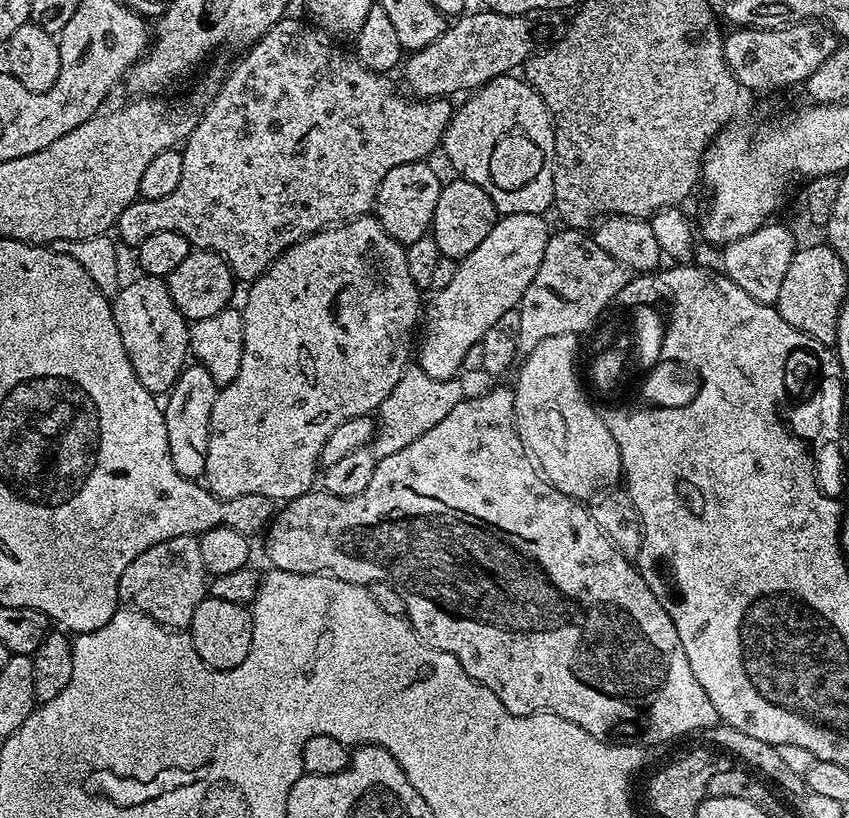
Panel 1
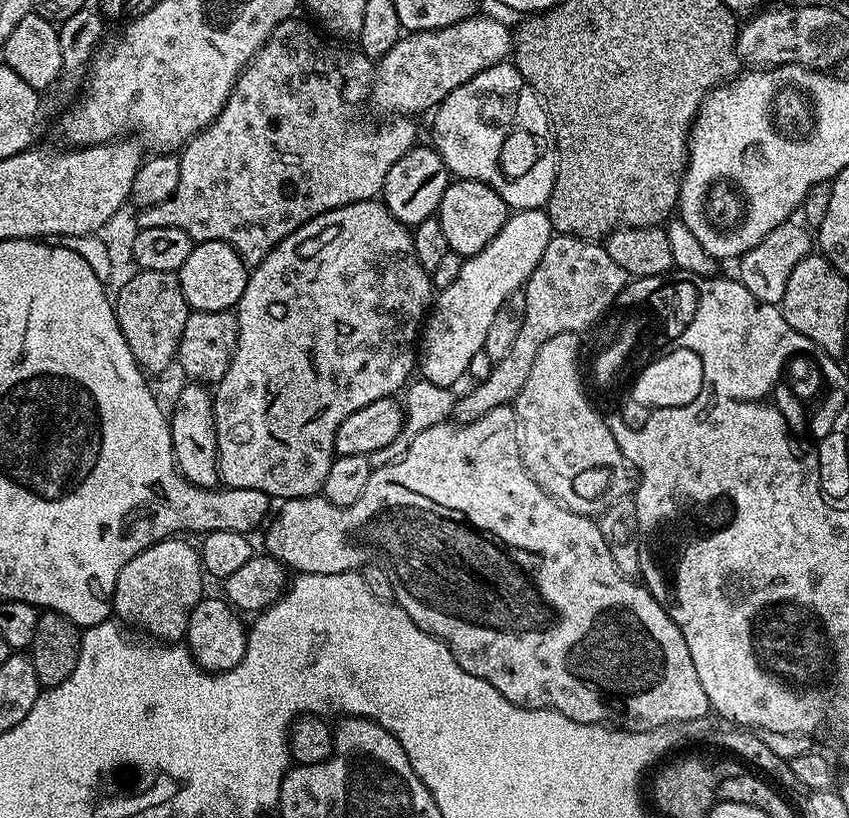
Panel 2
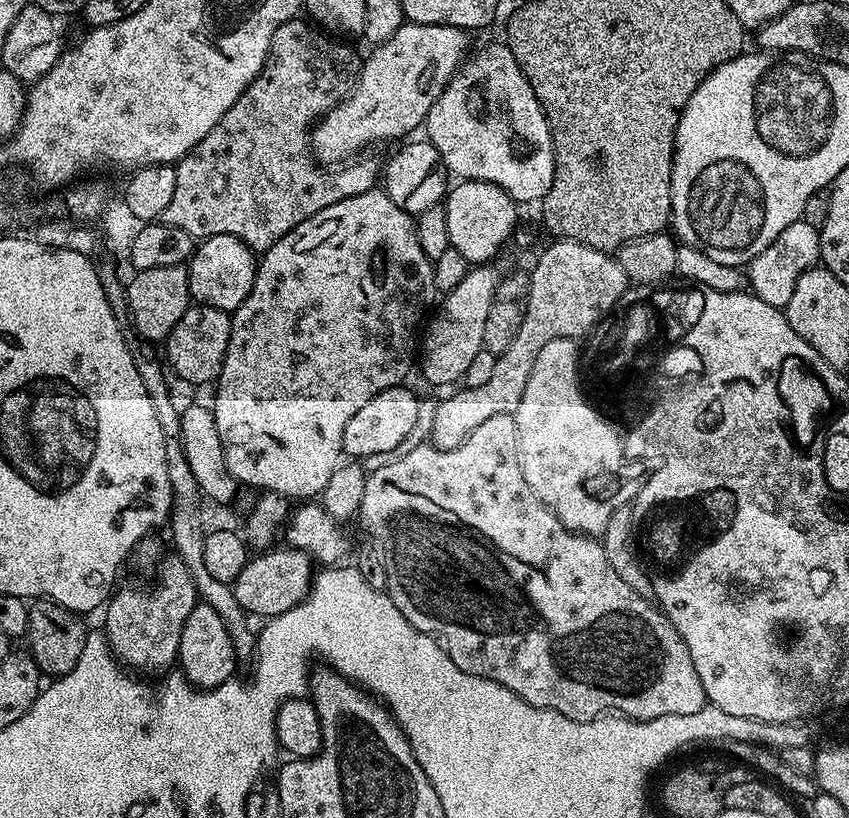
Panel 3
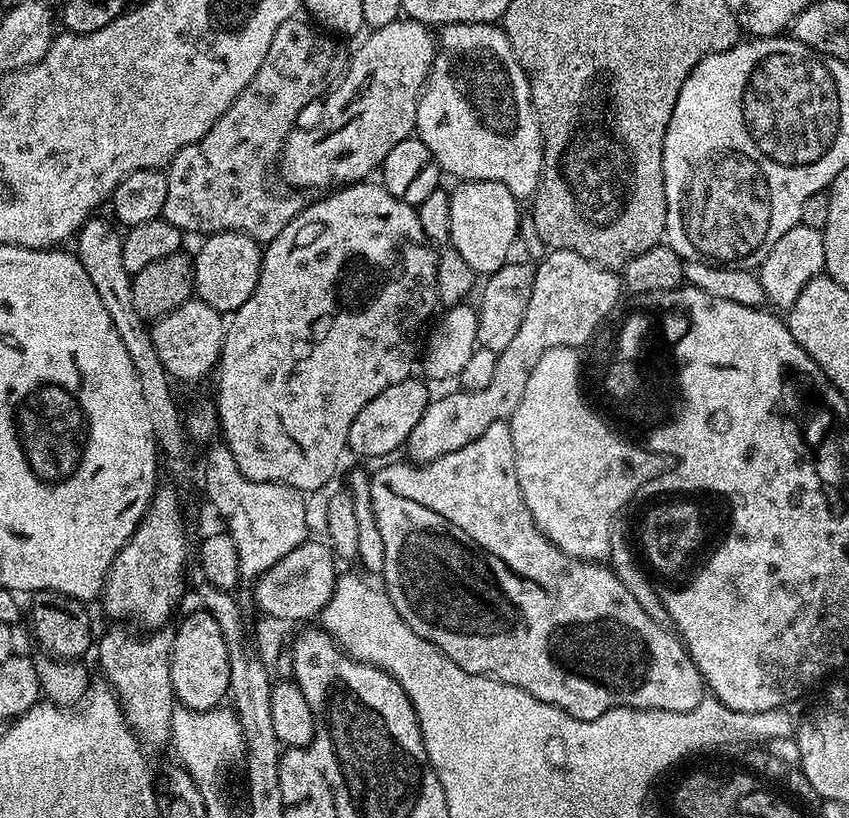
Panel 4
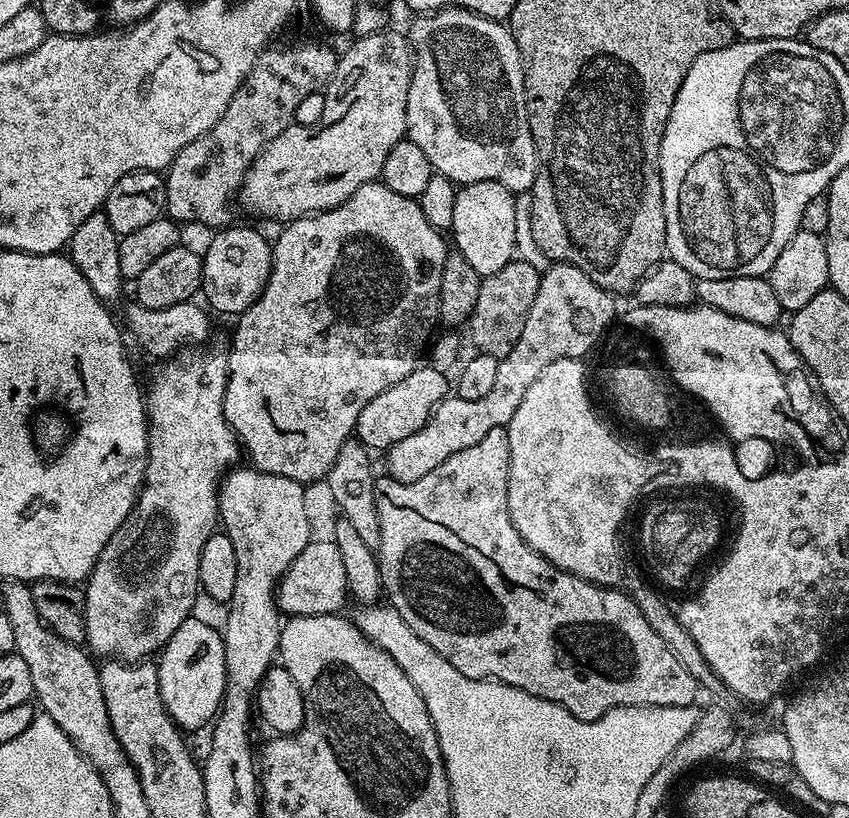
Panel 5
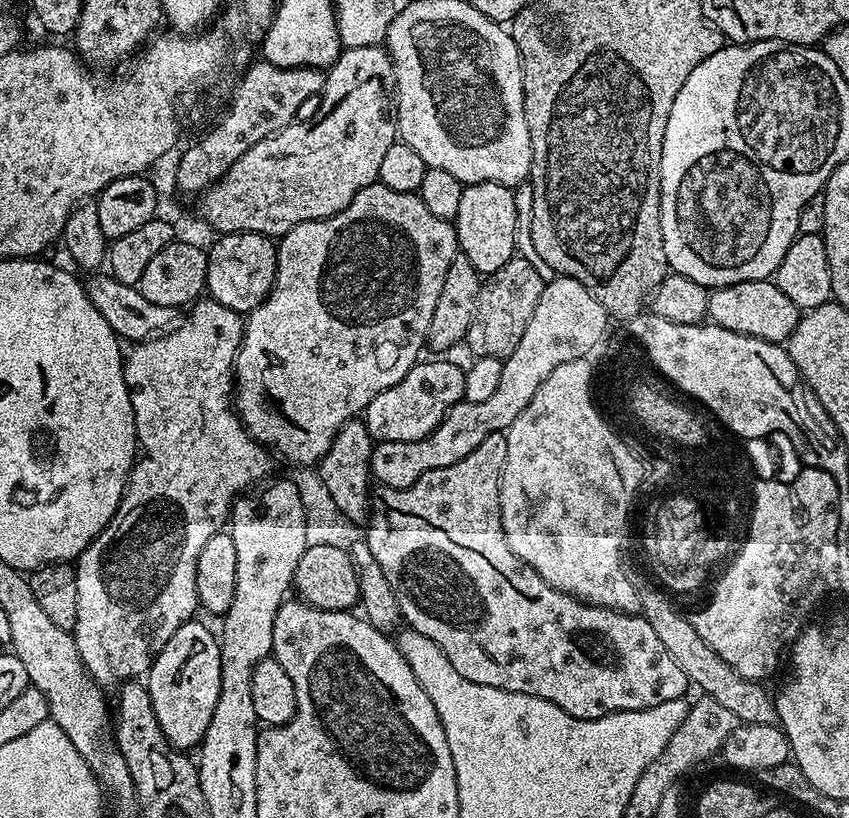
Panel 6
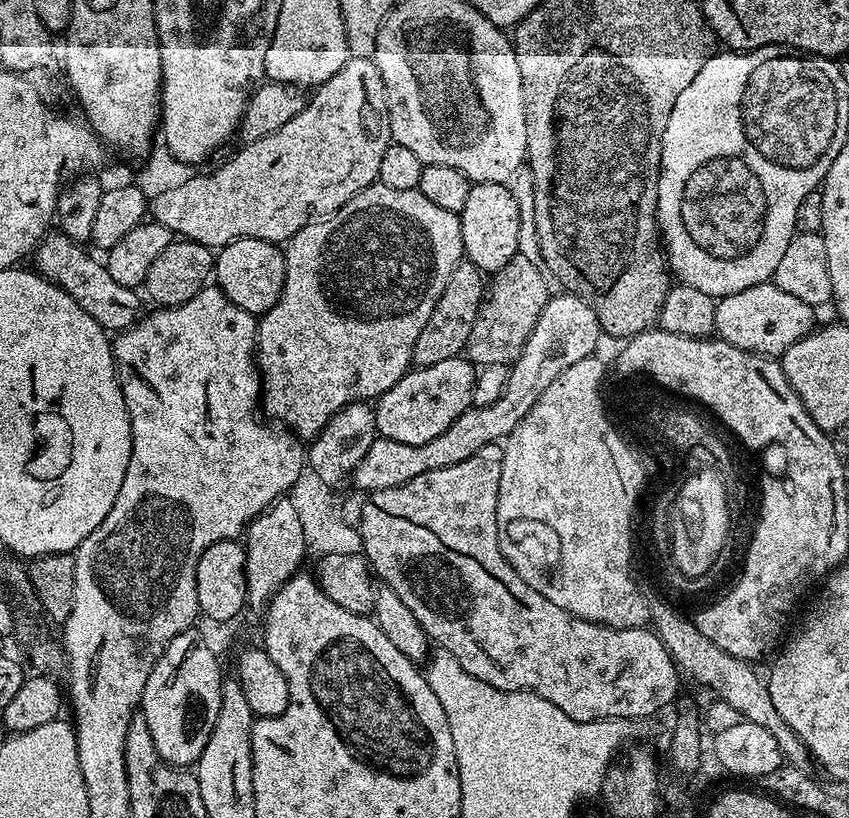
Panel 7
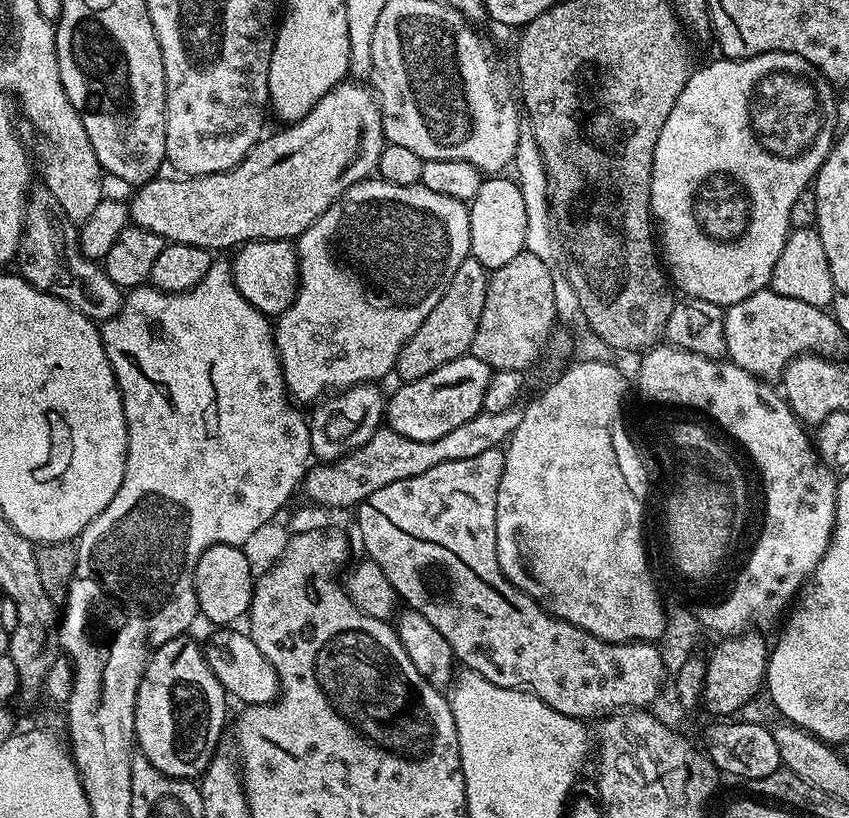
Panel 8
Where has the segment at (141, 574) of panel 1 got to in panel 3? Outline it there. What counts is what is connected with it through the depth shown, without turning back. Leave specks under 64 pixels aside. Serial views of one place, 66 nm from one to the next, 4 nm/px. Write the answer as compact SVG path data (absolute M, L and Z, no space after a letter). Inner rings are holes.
M179 558L171 559L159 561L156 584L149 589L140 584L117 587L103 609L102 631L108 639L108 649L125 669L156 672L159 668L171 669L177 663L182 626L186 626L186 618L190 618L190 610L194 610L198 597L190 570L186 570Z

